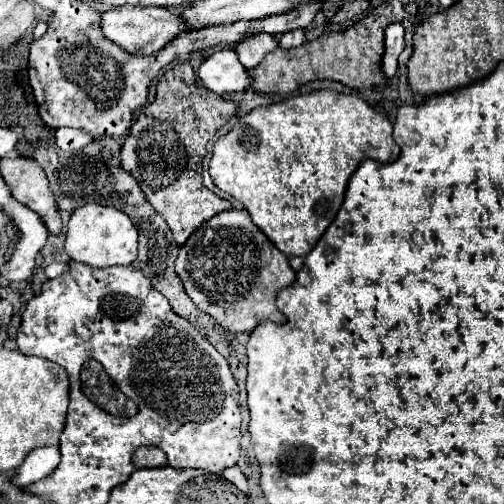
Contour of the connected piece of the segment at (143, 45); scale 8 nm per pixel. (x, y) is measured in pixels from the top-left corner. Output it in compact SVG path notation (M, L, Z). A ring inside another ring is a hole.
M130 5L106 11L102 15L102 29L110 41L124 47L124 51L128 51L130 55L154 55L166 43L176 39L176 35L190 31L182 15L174 15L164 7L130 7Z

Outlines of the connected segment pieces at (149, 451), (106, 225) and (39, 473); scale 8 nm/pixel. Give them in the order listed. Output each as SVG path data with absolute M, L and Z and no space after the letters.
M140 447L134 451L132 457L134 467L164 467L166 465L166 453L158 447Z
M88 203L78 207L66 225L66 253L70 259L86 263L90 267L130 265L136 259L138 231L130 217L114 207Z
M38 447L36 451L30 451L24 459L24 463L14 471L10 481L18 487L28 487L44 477L48 477L60 463L60 451L58 447Z

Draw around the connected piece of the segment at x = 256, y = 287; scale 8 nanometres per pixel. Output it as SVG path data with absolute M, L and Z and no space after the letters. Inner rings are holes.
M244 209L222 211L202 223L180 247L176 273L188 297L232 333L250 333L262 319L284 323L286 317L274 305L276 289L288 287L296 279L288 257L270 243ZM266 285L276 289L270 293L264 289Z

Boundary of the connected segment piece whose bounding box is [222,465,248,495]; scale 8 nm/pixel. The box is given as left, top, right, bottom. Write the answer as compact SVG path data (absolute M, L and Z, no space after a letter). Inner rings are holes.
M238 465L224 469L222 477L224 477L226 481L230 481L232 485L236 485L242 493L246 493L246 495L248 495L248 481L246 481L246 475L240 471L240 467L238 467Z

